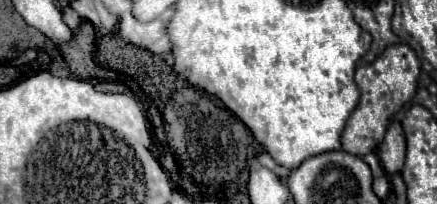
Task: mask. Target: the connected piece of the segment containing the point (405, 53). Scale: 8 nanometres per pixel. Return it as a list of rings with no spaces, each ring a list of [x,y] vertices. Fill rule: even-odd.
[[[393,44],[373,64],[357,68],[355,82],[361,90],[361,98],[341,134],[343,152],[363,158],[365,154],[377,150],[377,146],[383,142],[391,116],[413,100],[419,84],[419,72],[421,72],[419,60],[407,44]]]

